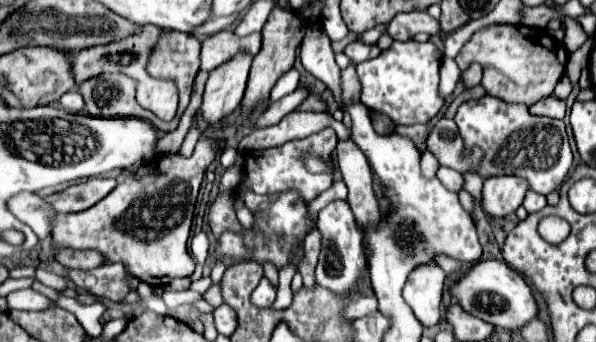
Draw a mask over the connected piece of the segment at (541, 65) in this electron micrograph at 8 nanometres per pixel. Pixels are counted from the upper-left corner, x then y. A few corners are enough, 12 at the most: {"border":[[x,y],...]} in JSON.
{"border":[[524,25],[478,29],[470,61],[488,95],[552,95],[566,47]]}

